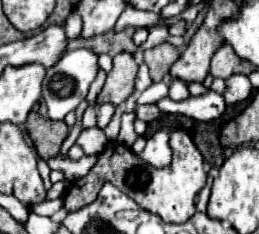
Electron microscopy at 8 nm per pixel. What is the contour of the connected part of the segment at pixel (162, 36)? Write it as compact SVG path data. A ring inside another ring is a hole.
M153 28L149 32L149 40L147 44L143 44L141 48L151 48L151 46L157 46L161 42L169 42L169 44L175 44L175 46L183 46L183 38L181 36L173 36L169 34L167 28Z

